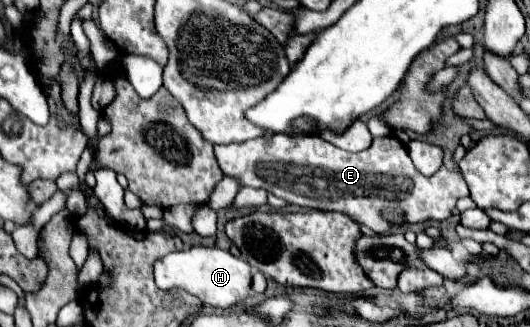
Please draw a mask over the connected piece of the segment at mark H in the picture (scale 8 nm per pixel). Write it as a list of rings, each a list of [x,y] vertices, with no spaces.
[[[192,245],[188,249],[168,253],[166,257],[158,259],[154,263],[154,277],[156,285],[164,291],[178,287],[198,297],[204,305],[210,305],[214,309],[228,309],[234,303],[244,301],[248,297],[252,283],[252,269],[246,261],[234,257],[230,251],[224,251],[220,247]]]

